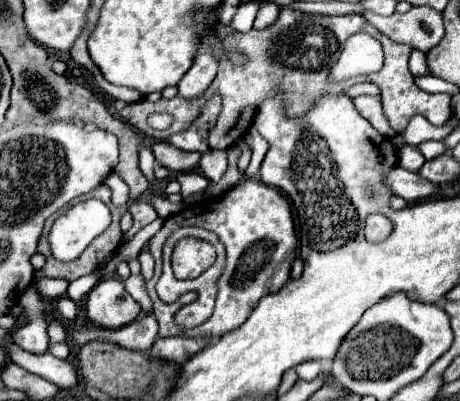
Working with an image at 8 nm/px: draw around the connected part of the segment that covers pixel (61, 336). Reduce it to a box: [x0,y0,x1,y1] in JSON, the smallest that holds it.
[48,319,67,343]

